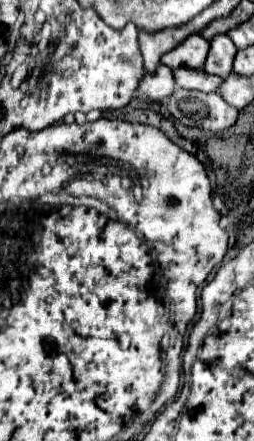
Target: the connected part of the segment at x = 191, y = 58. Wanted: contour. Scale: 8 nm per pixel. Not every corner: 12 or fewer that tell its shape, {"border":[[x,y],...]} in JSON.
{"border":[[194,35],[162,63],[170,69],[202,69],[210,43]]}

